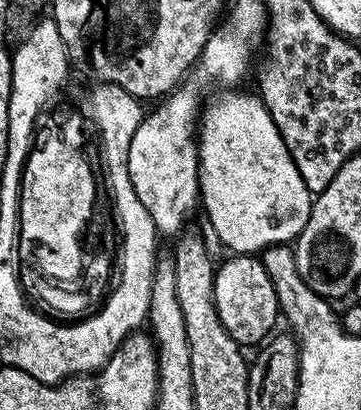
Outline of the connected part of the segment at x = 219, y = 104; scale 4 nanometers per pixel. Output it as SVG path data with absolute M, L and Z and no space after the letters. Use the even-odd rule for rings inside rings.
M226 94L205 105L200 114L200 125L196 130L198 141L198 190L200 193L200 204L206 207L206 216L210 219L210 228L218 235L218 240L229 251L234 254L258 254L263 249L270 248L274 244L289 245L297 240L299 234L304 230L304 226L310 217L310 206L312 194L308 186L304 186L304 178L300 178L300 170L296 170L296 162L288 154L288 146L284 146L284 138L280 138L280 130L276 130L276 122L272 122L272 114L264 106L262 97L257 94Z

